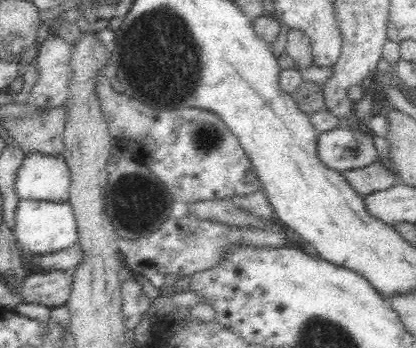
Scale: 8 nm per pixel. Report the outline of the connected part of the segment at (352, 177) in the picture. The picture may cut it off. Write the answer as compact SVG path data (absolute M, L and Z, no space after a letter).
M379 160L363 168L344 171L342 174L355 193L359 193L363 197L373 192L391 189L400 182L395 181L397 176L387 170Z

